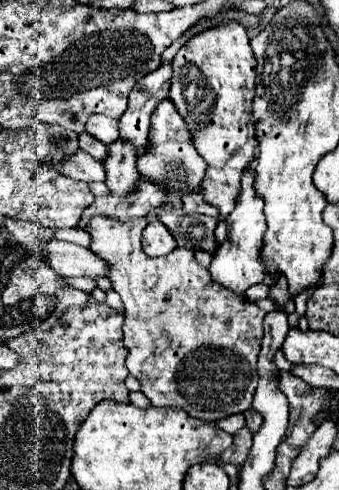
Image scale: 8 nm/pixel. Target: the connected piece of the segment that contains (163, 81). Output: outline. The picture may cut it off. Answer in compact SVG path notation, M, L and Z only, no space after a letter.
M170 65L158 67L154 73L142 77L128 99L128 109L118 119L120 141L134 145L138 151L146 145L146 133L150 127L150 113L158 101L168 97L170 89Z

